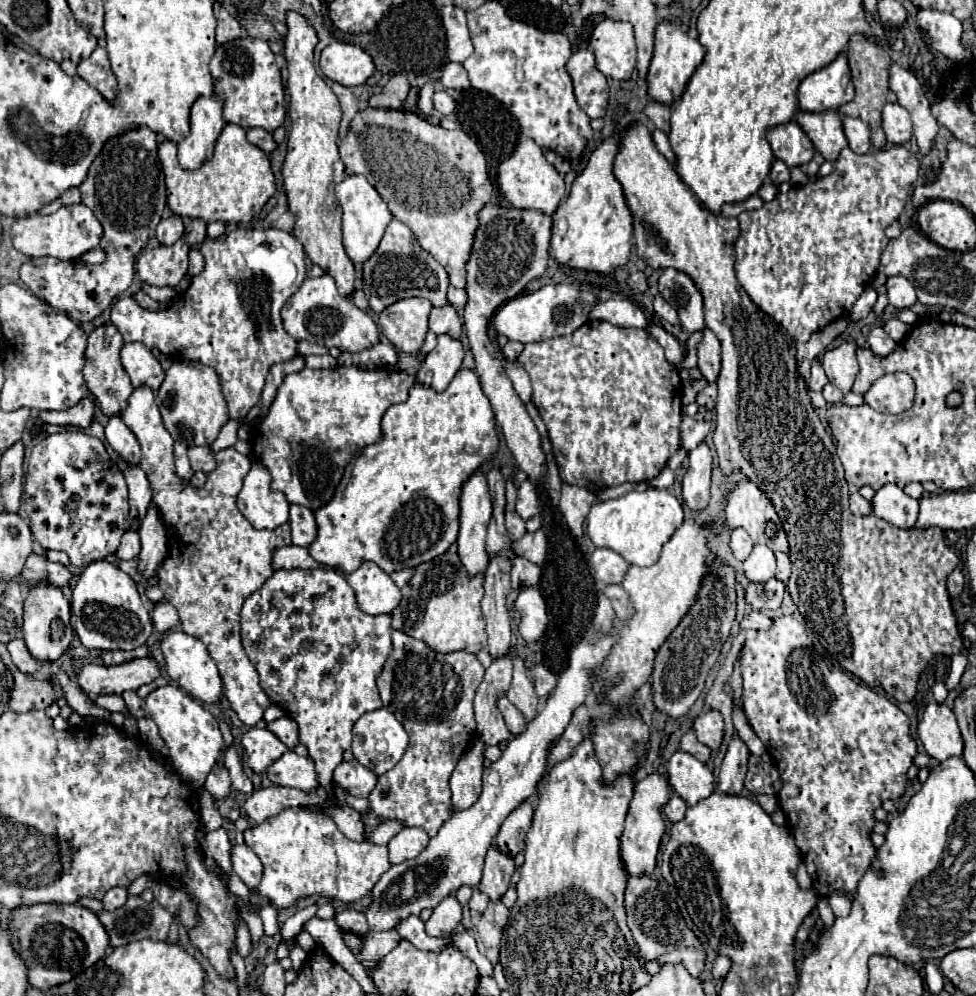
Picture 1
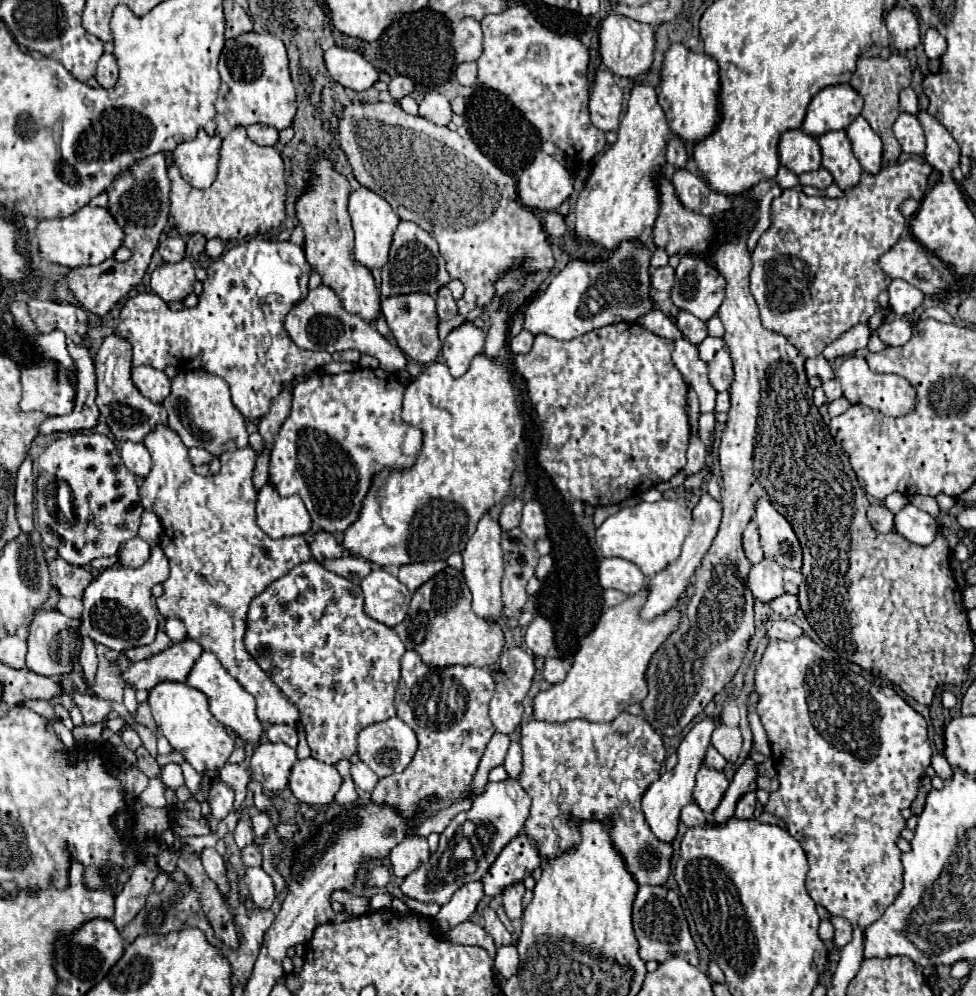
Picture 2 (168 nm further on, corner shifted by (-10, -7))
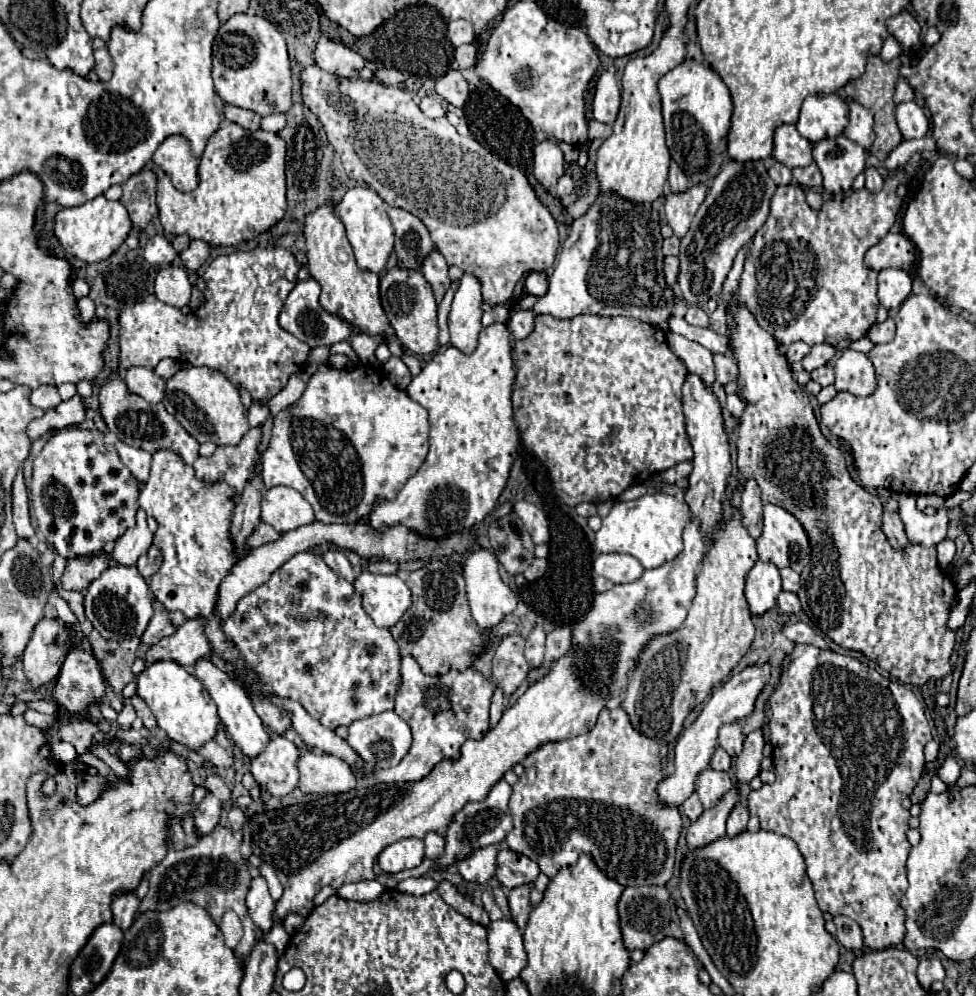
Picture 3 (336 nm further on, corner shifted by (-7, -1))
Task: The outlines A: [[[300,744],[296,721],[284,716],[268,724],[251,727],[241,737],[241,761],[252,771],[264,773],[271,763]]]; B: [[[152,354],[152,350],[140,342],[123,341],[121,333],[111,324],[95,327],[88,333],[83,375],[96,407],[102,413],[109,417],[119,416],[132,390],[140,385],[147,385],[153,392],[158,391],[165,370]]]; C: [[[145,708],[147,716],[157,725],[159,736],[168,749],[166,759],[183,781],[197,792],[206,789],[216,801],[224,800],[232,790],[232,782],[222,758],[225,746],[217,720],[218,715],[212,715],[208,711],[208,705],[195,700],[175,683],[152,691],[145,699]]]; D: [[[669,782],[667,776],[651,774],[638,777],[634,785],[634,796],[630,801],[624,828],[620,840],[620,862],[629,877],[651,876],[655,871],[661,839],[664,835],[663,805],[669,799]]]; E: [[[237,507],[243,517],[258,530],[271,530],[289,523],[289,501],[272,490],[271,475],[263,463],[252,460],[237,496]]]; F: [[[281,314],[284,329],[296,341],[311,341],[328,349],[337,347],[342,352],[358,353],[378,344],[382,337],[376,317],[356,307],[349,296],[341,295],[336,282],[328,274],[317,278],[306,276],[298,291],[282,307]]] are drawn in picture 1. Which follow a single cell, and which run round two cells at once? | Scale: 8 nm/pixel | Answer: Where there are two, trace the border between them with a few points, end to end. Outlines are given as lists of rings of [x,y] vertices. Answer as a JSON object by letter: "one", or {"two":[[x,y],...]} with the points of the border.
{"A":{"two":[[266,725],[277,737],[289,749]]},"B":{"two":[[125,342],[121,346],[119,357],[125,373],[135,387]]},"C":{"two":[[221,757],[211,767],[211,771],[203,783],[204,788]]},"D":"one","E":"one","F":"one"}

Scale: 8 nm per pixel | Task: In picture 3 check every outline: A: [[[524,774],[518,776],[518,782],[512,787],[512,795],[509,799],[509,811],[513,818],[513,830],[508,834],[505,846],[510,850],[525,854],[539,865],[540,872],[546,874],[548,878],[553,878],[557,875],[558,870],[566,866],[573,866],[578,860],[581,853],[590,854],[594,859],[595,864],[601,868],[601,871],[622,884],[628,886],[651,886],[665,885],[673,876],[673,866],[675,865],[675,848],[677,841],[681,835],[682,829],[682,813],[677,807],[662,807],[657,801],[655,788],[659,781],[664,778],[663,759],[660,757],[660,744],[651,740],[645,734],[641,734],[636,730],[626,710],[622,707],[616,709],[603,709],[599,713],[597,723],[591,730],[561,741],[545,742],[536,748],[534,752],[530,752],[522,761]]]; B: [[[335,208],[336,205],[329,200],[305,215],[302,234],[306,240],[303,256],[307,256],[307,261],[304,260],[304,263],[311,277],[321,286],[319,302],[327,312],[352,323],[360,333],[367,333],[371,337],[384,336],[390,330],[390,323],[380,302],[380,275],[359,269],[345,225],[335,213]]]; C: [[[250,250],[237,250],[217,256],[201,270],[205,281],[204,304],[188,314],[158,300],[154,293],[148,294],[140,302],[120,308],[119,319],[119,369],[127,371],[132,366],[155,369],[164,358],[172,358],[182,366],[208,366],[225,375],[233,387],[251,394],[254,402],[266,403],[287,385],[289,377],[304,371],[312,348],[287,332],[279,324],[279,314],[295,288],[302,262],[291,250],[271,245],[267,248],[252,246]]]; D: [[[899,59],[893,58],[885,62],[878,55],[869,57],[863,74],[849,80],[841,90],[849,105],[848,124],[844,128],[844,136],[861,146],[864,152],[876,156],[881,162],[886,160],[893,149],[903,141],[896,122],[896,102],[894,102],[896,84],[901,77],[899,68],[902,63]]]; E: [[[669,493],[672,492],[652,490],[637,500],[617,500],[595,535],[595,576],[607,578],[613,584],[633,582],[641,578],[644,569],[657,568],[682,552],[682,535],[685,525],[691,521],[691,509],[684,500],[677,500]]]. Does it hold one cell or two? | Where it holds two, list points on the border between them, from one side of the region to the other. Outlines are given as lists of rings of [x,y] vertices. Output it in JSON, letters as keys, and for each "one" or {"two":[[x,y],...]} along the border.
{"A":"one","B":"one","C":"one","D":{"two":[[848,100],[857,101],[873,116],[872,127],[875,137],[870,152]]},"E":{"two":[[597,553],[629,553],[644,568]]}}

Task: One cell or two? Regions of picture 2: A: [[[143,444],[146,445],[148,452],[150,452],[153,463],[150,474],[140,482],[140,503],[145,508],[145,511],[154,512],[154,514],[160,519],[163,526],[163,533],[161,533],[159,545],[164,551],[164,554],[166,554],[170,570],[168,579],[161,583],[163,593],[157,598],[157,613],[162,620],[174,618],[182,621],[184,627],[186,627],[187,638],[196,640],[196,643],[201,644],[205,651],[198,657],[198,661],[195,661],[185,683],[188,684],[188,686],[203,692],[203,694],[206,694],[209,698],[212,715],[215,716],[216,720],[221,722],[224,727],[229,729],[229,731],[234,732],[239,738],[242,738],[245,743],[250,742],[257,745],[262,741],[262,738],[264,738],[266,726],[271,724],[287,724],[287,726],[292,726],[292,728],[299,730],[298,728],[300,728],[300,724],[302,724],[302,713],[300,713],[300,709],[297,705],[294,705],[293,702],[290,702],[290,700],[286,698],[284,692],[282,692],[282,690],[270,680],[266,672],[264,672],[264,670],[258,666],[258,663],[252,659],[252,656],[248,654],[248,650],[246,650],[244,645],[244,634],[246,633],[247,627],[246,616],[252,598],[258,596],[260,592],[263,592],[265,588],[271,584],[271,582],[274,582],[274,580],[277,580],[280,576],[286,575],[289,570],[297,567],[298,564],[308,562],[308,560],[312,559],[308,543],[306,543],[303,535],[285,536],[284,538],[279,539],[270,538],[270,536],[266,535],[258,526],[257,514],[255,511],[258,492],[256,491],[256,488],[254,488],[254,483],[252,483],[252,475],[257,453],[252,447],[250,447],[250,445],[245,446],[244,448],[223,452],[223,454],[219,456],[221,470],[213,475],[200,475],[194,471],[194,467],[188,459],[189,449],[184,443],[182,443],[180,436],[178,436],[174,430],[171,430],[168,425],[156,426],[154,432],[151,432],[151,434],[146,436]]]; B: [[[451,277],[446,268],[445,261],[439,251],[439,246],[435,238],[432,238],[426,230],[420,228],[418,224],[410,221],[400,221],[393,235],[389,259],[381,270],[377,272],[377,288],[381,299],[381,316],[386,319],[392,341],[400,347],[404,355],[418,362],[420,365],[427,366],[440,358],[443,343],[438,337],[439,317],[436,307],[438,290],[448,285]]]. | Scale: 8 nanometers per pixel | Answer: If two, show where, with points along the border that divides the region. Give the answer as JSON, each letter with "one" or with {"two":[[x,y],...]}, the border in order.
{"A":{"two":[[205,652],[210,651],[221,665],[254,698],[255,714],[265,726]]},"B":{"two":[[434,297],[424,291],[411,291],[408,294],[386,295],[382,298]]}}

